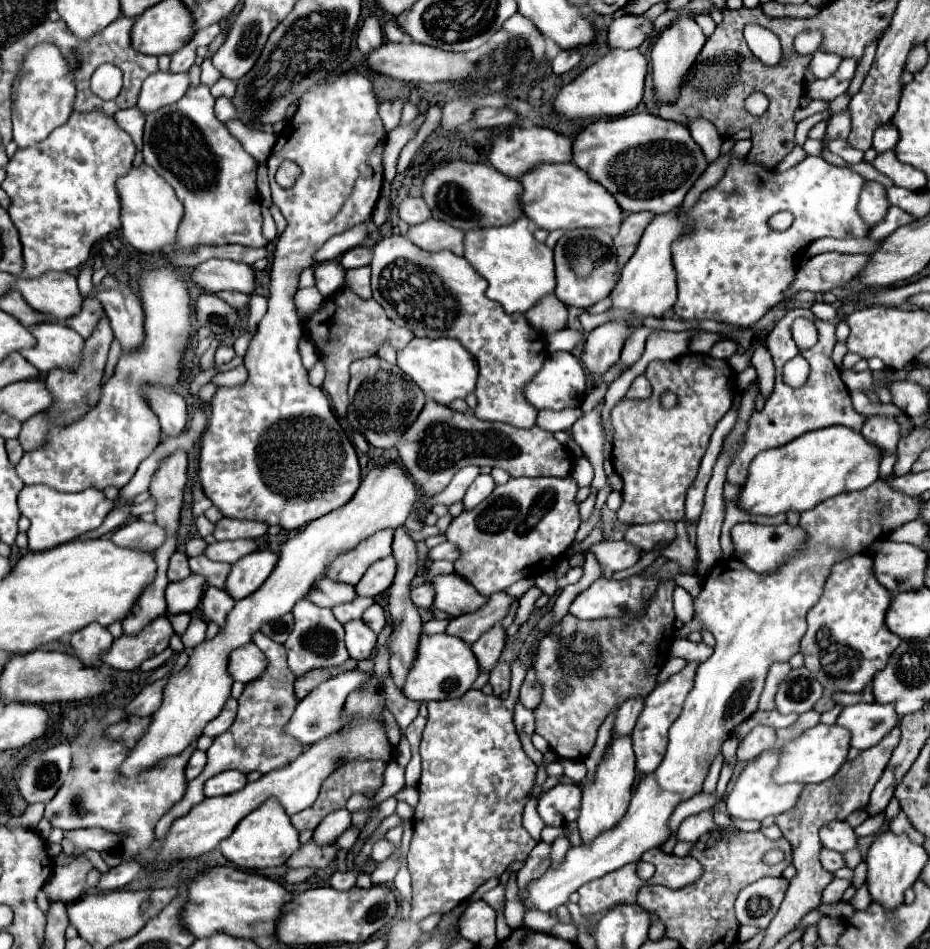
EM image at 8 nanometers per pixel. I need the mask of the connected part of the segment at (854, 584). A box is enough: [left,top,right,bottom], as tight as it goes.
[800,554,902,692]

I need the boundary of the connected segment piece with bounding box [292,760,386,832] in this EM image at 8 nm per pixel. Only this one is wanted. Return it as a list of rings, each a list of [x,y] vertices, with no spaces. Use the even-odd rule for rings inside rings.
[[[380,760],[342,762],[342,764],[336,768],[336,772],[332,772],[332,774],[324,780],[324,784],[322,784],[322,788],[320,788],[320,796],[316,798],[316,802],[314,802],[310,808],[306,808],[306,810],[302,810],[302,812],[298,812],[298,814],[292,816],[292,824],[294,824],[300,832],[302,832],[302,830],[316,830],[316,826],[322,822],[322,818],[328,816],[330,812],[336,812],[336,810],[344,808],[346,802],[348,802],[348,798],[350,798],[352,794],[356,794],[356,792],[360,792],[360,794],[366,794],[366,792],[376,794],[376,792],[380,790],[380,786],[382,786],[384,770],[386,770],[386,764],[380,762]]]

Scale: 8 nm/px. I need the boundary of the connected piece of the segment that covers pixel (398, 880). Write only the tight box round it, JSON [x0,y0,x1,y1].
[394,858,412,902]

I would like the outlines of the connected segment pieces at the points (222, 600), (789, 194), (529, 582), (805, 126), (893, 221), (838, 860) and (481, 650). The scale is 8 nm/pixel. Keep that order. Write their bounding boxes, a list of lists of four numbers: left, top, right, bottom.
[[202,586,234,628],[672,156,868,328],[505,578,535,598],[796,112,830,144],[870,206,914,242],[820,848,844,872],[472,622,504,672]]

